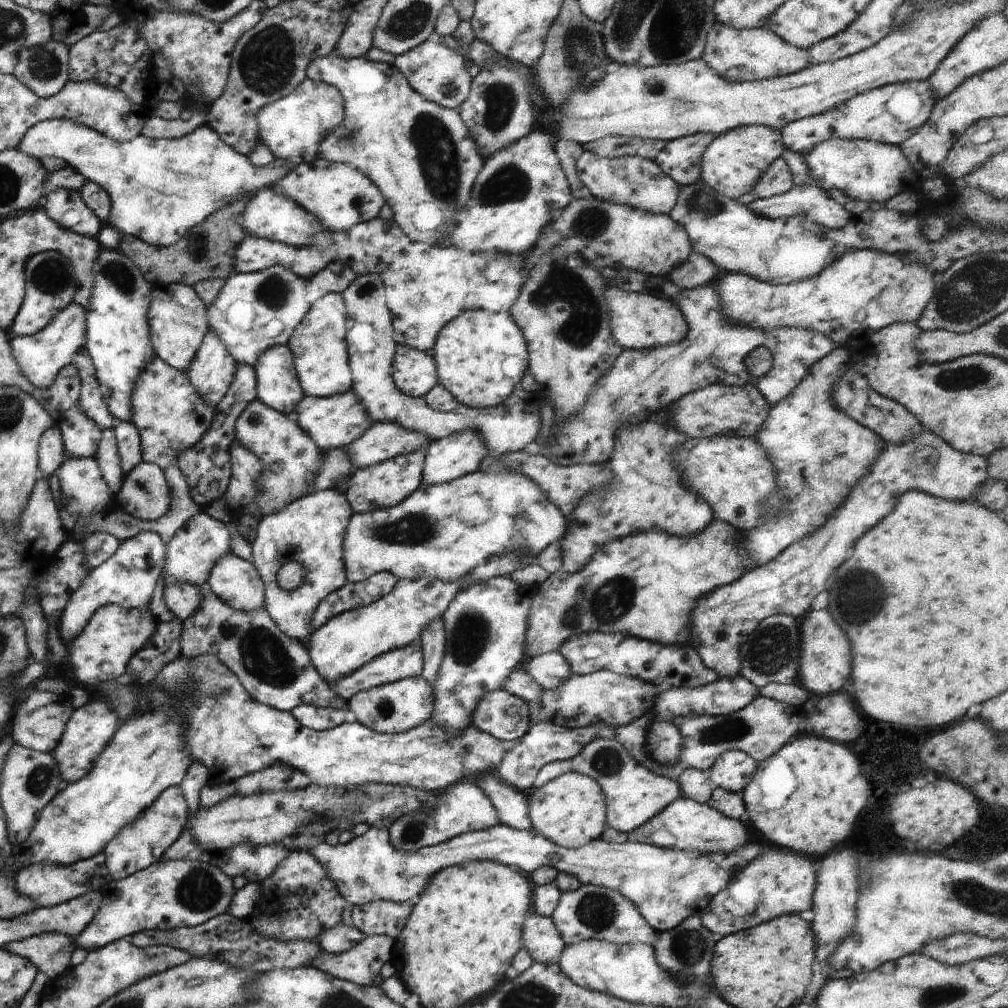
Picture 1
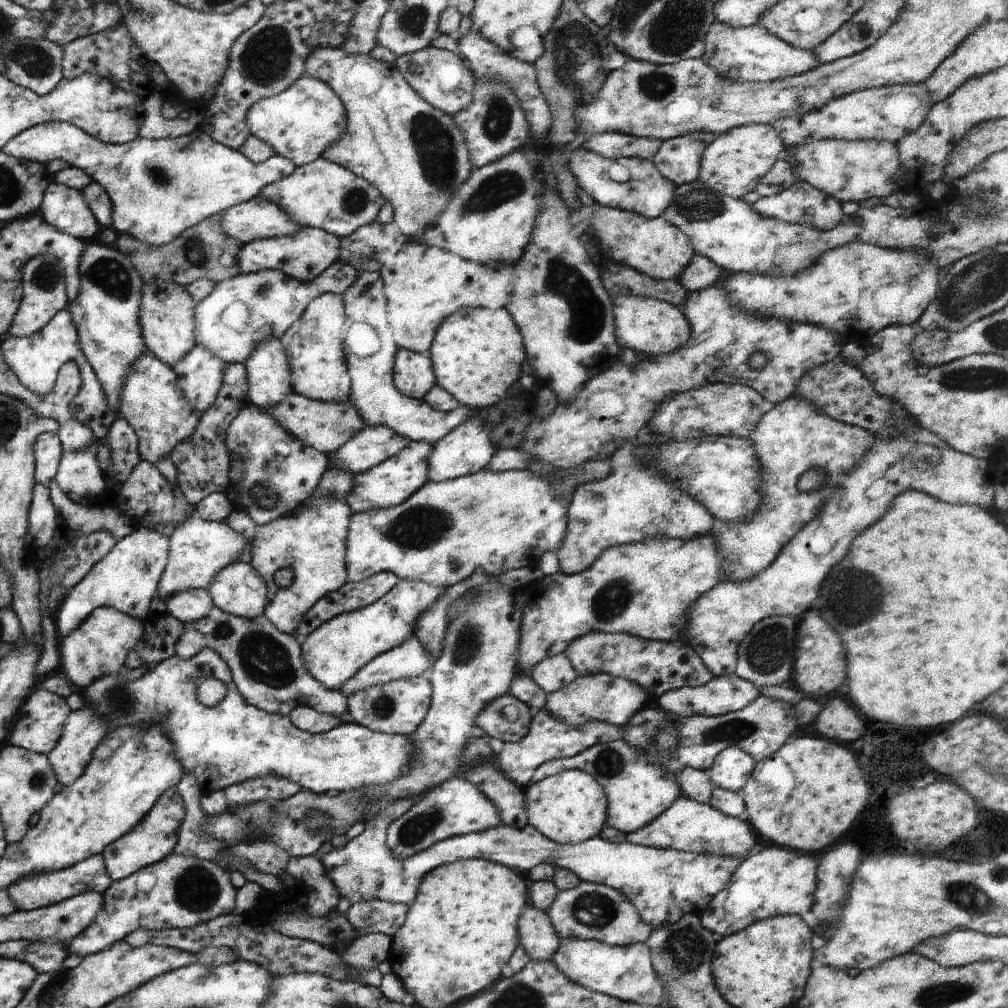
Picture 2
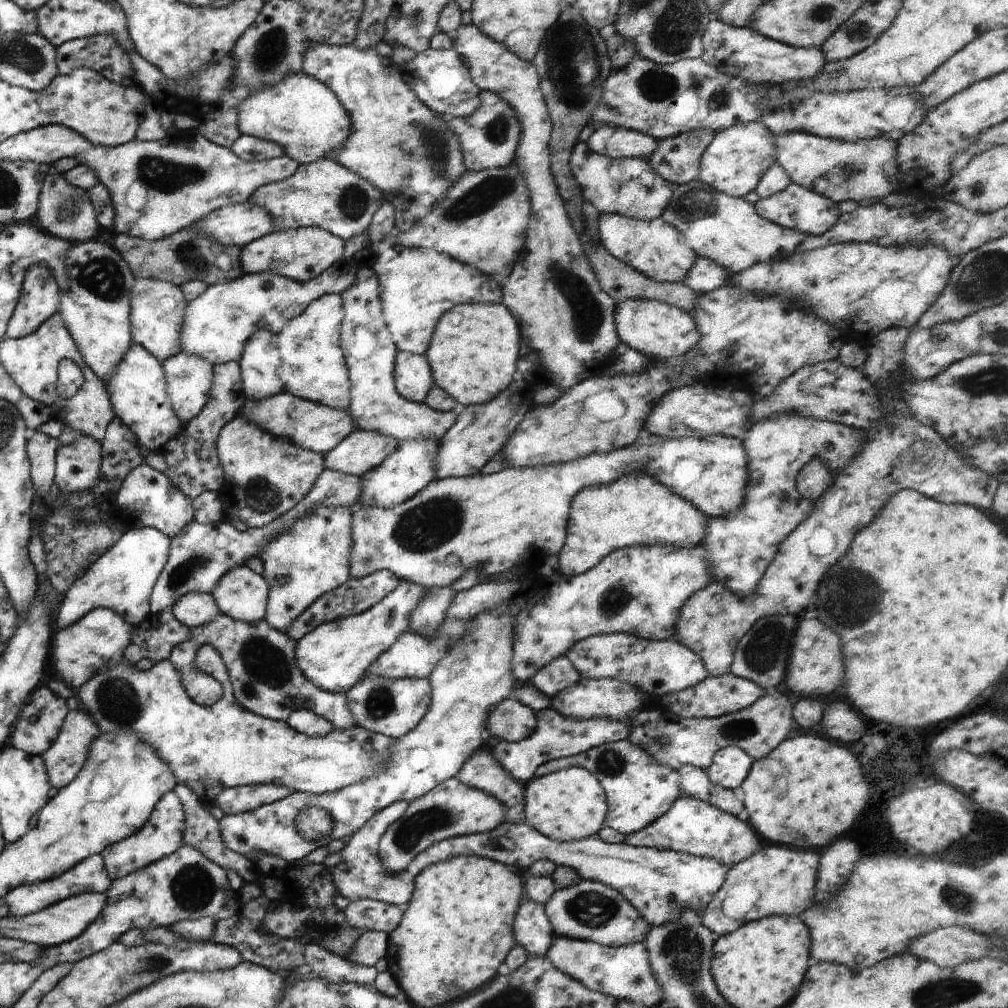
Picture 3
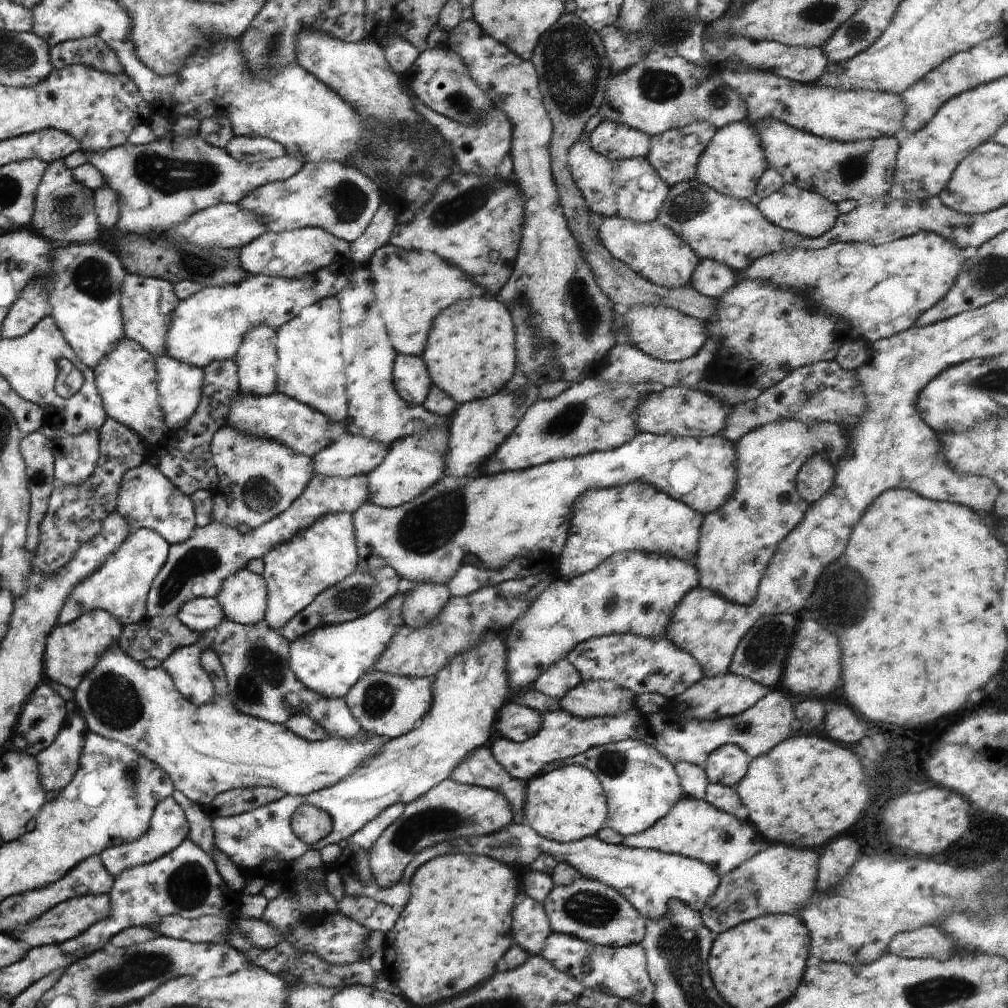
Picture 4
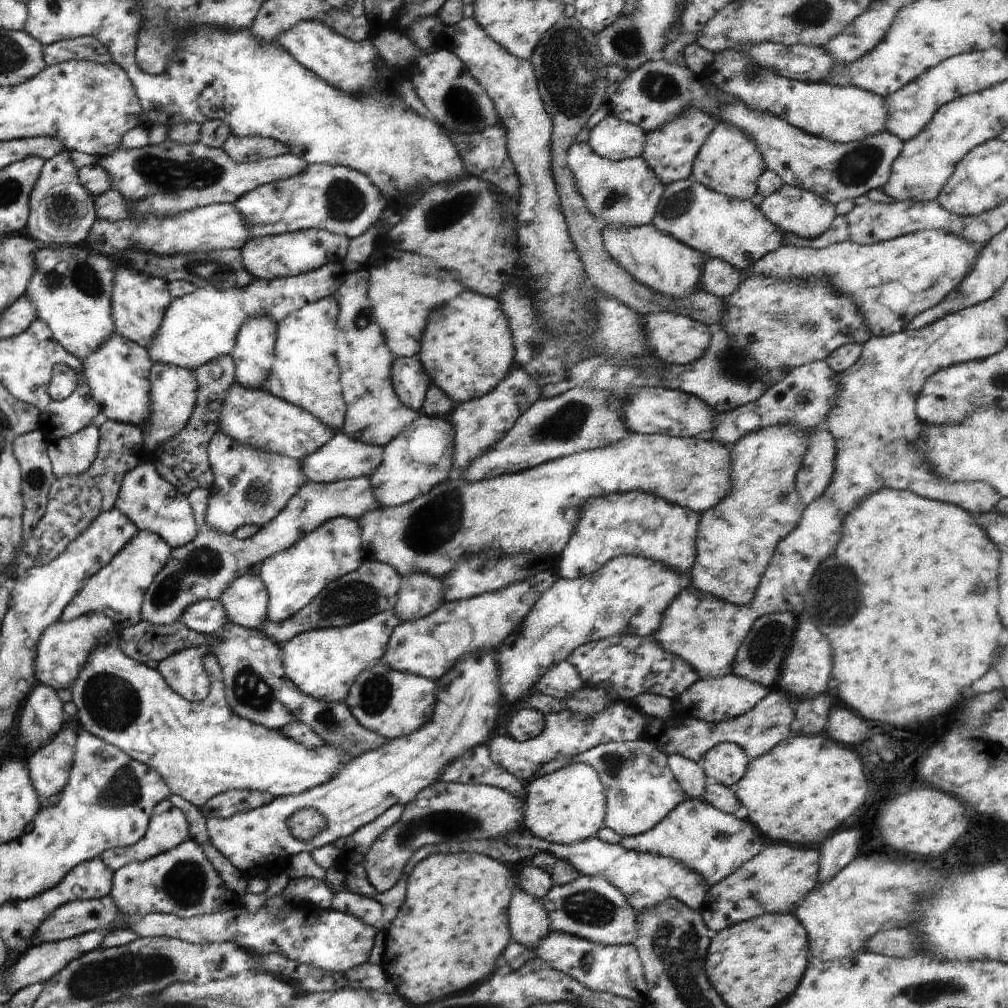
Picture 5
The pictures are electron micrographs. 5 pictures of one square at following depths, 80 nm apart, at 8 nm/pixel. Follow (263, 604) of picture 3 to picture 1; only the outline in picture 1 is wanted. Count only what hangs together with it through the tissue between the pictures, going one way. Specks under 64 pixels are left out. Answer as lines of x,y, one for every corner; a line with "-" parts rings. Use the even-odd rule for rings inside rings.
234,553
212,566
207,580
210,592
232,610
252,612
264,606
265,583
253,564

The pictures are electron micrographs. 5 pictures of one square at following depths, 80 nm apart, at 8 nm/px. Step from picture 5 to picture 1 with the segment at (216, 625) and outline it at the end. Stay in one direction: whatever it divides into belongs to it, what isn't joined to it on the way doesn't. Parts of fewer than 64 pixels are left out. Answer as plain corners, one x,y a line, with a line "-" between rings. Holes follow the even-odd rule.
174,582
164,588
166,606
182,622
200,610
200,602
204,602
204,594
199,586

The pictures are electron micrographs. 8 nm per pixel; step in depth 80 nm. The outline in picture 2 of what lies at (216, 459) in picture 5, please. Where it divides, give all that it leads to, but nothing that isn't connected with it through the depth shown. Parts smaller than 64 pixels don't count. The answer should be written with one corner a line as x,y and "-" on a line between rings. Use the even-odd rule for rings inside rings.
255,405
246,406
228,428
226,428
226,448
228,448
228,456
232,458
240,458
242,466
242,474
244,478
240,480
240,484
230,484
231,488
236,490
236,498
230,500
232,508
245,512
254,521
257,527
264,526
276,518
284,517
298,506
302,505
312,496
312,492
316,490
320,478
324,472
331,466
329,456
324,455
310,446
306,446
300,438
296,438
294,434
286,432
268,412
260,409

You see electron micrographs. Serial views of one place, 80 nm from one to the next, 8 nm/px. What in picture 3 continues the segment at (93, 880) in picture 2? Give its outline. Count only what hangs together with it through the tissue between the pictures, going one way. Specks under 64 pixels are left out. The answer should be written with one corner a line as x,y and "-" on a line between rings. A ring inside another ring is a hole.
98,854
80,862
75,869
68,870
67,873
62,874
60,877
50,878
50,880
44,882
36,882
32,886
20,886
19,889
12,890
3,900
4,904
6,904
7,916
26,918
78,894
107,893
111,889
113,882
114,880
107,874
103,856

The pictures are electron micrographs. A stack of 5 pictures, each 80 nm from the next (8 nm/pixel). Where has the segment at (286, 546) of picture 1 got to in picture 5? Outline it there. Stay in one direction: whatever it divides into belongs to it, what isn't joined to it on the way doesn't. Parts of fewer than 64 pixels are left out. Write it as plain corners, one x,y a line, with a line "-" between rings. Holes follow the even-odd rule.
350,517
331,518
311,533
299,538
290,548
267,558
259,577
268,593
267,621
279,623
304,608
329,583
358,570
362,556
361,528

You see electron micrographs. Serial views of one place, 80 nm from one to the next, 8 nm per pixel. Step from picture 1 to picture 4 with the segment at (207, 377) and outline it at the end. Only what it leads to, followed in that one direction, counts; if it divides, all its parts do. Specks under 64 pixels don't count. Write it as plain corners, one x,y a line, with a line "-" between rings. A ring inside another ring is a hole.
168,355
156,357
156,390
160,392
162,398
162,410
164,410
164,422
168,426
169,435
186,427
188,420
196,412
200,404
200,394
202,394
202,384
204,376
202,369
196,366
190,366
186,362
180,362
176,358
170,358

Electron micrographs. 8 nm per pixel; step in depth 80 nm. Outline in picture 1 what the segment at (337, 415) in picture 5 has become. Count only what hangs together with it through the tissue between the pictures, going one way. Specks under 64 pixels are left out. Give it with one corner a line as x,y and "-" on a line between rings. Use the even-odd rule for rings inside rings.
340,293
326,294
312,302
302,322
292,330
286,345
292,352
296,376
304,394
330,398
352,389
352,374
346,350
347,314

